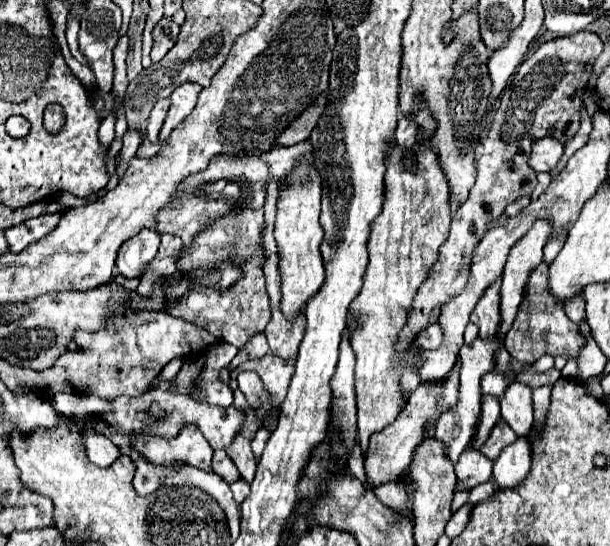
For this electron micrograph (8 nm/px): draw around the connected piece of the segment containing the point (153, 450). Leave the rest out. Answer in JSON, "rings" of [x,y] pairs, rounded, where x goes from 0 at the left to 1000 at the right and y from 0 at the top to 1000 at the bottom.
{"rings":[[[307,778],[293,800],[264,800],[238,789],[215,793],[215,822],[257,855],[277,855],[284,841],[346,866],[349,822],[318,778]]]}

